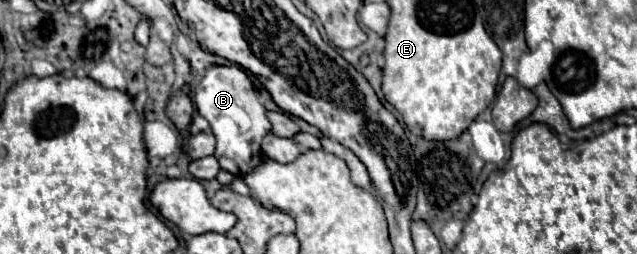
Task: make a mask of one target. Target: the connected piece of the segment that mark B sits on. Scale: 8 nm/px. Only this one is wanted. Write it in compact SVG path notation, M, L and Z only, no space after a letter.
M239 66L207 68L201 84L193 92L193 98L199 114L207 118L217 138L215 158L225 172L231 172L235 176L245 176L265 160L265 154L261 150L261 140L271 132L271 122L260 100L259 91L253 86L243 68Z

